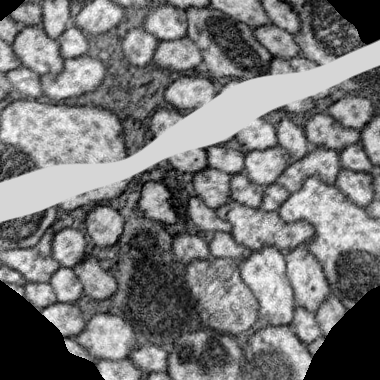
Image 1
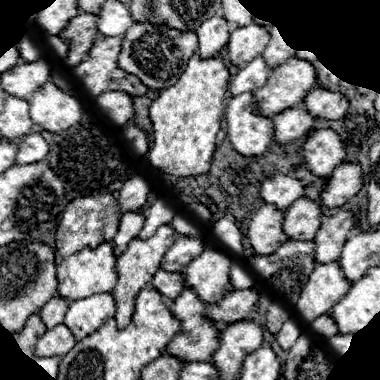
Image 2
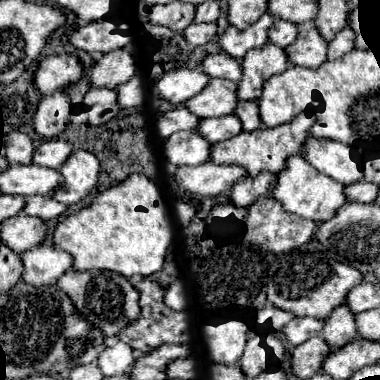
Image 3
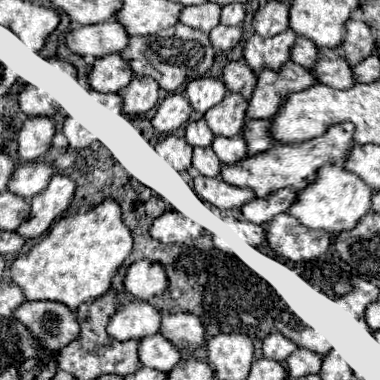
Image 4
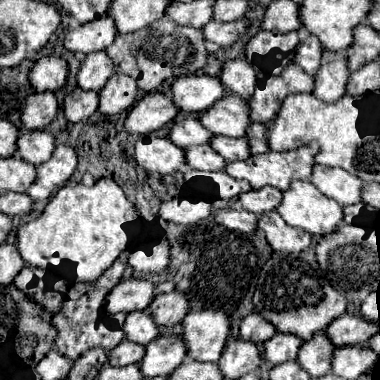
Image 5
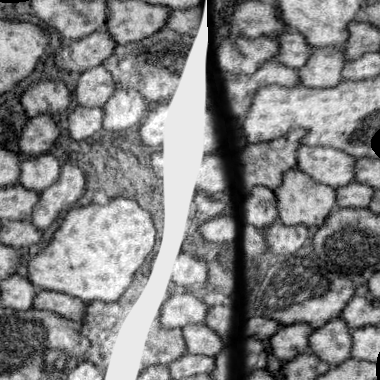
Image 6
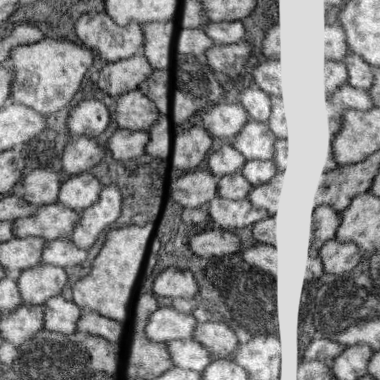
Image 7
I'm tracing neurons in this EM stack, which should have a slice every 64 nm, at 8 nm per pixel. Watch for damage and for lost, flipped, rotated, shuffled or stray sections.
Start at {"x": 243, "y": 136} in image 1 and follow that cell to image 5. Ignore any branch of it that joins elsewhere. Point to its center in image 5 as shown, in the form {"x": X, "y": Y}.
{"x": 191, "y": 93}

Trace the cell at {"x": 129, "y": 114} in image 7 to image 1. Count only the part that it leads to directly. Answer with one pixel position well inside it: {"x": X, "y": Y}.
{"x": 165, "y": 23}

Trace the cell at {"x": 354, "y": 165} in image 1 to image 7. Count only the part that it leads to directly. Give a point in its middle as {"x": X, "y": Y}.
{"x": 360, "y": 71}

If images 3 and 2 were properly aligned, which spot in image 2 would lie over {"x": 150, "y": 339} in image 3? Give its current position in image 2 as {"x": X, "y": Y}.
{"x": 99, "y": 55}

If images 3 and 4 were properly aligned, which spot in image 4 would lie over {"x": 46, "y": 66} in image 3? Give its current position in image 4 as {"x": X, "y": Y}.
{"x": 22, "y": 89}

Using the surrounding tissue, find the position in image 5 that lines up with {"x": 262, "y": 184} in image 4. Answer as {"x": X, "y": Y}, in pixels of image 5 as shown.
{"x": 252, "y": 178}

